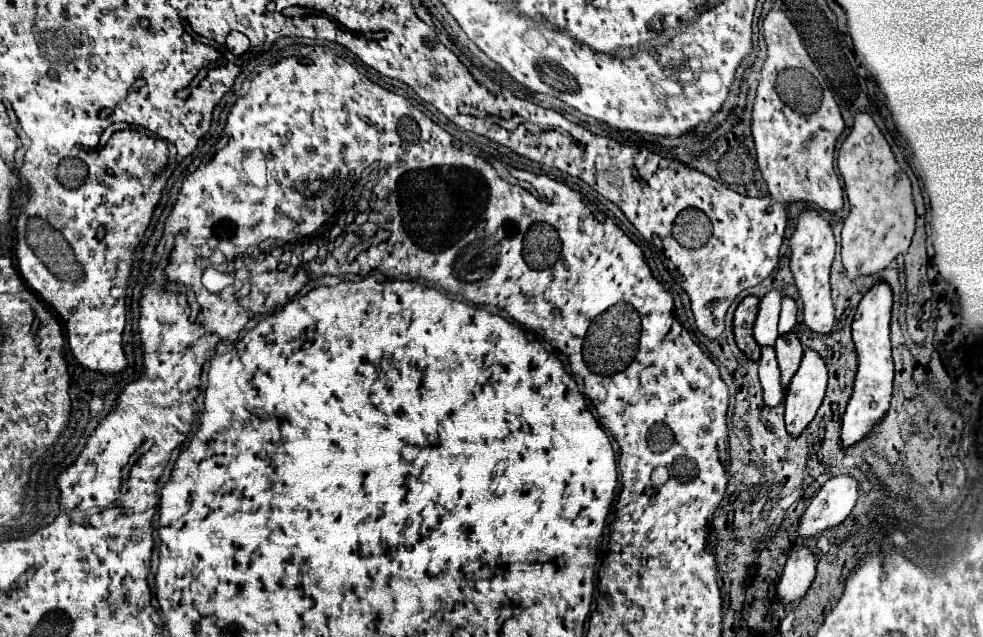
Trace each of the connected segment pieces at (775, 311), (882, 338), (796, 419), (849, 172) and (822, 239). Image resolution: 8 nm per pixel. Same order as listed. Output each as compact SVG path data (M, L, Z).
M769 291L759 301L759 313L753 327L753 337L759 345L775 345L775 337L779 337L777 321L781 309L781 293Z
M877 281L859 301L857 313L851 325L853 343L859 355L859 369L853 385L853 395L849 399L847 411L843 415L841 441L845 447L861 441L871 427L883 419L891 401L893 365L891 365L891 343L889 343L889 319L891 319L891 289L885 281Z
M803 349L797 373L785 391L785 425L791 435L799 435L815 417L827 387L827 367L817 351Z
M863 111L853 115L853 129L839 149L837 167L845 181L845 193L851 205L841 231L843 267L851 279L877 273L891 265L899 253L905 253L911 243L915 231L911 181L897 165L891 147L875 121Z
M803 211L789 245L791 245L791 271L799 289L799 297L803 301L803 321L811 331L829 335L835 329L835 313L829 287L829 267L835 257L835 237L831 225L823 221L823 217L817 211Z

